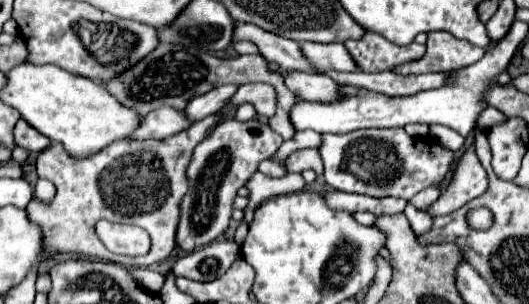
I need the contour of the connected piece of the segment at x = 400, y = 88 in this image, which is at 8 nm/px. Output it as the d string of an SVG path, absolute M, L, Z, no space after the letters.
M382 71L382 73L328 73L336 83L346 83L360 87L362 95L364 91L372 93L384 93L390 97L408 97L418 95L424 89L438 89L448 83L450 73L424 73L424 75L400 75L394 71Z

